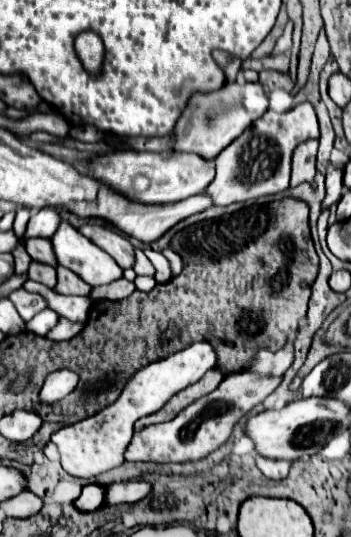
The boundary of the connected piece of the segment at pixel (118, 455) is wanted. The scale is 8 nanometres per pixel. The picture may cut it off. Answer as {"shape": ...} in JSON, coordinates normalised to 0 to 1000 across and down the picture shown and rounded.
{"shape":[[[587,633],[553,637],[536,648],[501,655],[467,670],[450,670],[450,674],[433,674],[433,678],[399,685],[376,700],[376,708],[365,708],[365,715],[353,719],[348,734],[336,737],[336,745],[325,752],[274,767],[274,775],[256,775],[217,790],[182,793],[177,801],[165,801],[148,812],[148,823],[171,838],[182,875],[222,890],[262,890],[274,883],[291,883],[291,879],[308,879],[308,875],[342,868],[353,860],[353,842],[382,808],[382,801],[376,801],[382,786],[405,775],[422,775],[422,771],[439,771],[444,764],[456,764],[501,730],[564,711],[598,685],[615,685],[615,655],[610,655],[604,641],[593,641]]]}

